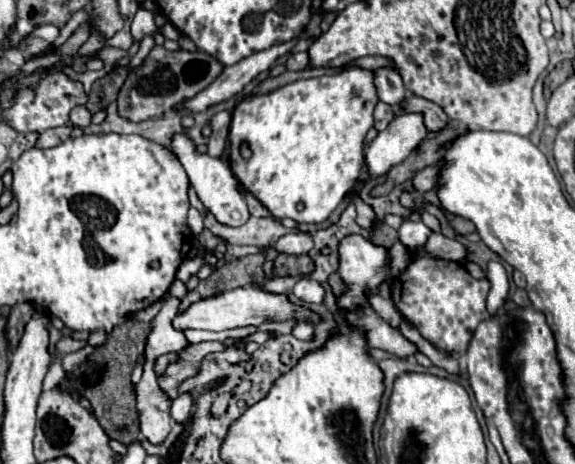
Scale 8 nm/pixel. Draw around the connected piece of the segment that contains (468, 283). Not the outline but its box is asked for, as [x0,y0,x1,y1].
[392,255,490,357]

